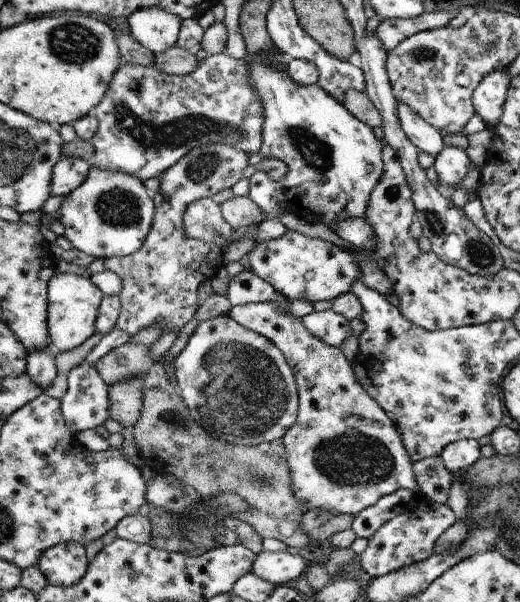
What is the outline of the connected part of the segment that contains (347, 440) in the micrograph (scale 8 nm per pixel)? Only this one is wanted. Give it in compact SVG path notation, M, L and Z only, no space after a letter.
M275 301L237 305L232 307L228 315L245 328L274 341L294 371L298 385L298 418L282 439L286 447L284 457L290 465L292 492L308 511L323 509L335 515L358 515L362 510L373 506L382 496L399 489L409 489L413 496L419 494L418 482L412 469L413 462L398 429L378 401L357 380L353 365L340 347L327 344L316 337L299 317L294 317Z

